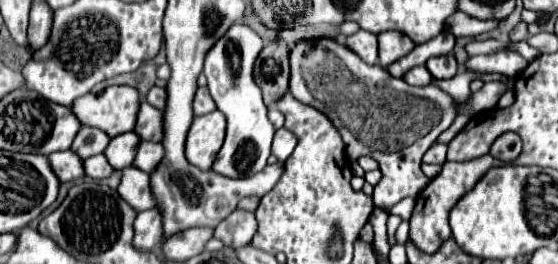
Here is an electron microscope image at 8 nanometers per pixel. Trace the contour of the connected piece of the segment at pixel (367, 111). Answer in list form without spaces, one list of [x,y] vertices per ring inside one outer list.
[[[329,37],[317,39],[313,43],[311,53],[305,59],[293,59],[289,91],[297,101],[325,113],[331,119],[331,123],[337,127],[337,131],[343,137],[347,157],[351,161],[357,161],[359,157],[369,155],[379,163],[383,177],[375,185],[373,205],[383,211],[389,211],[389,207],[393,207],[405,197],[417,197],[419,191],[427,187],[429,179],[421,171],[421,157],[435,143],[437,135],[445,131],[457,117],[457,105],[439,87],[435,85],[411,87],[403,79],[393,79],[383,67],[365,63],[357,53],[349,51],[349,47]]]

